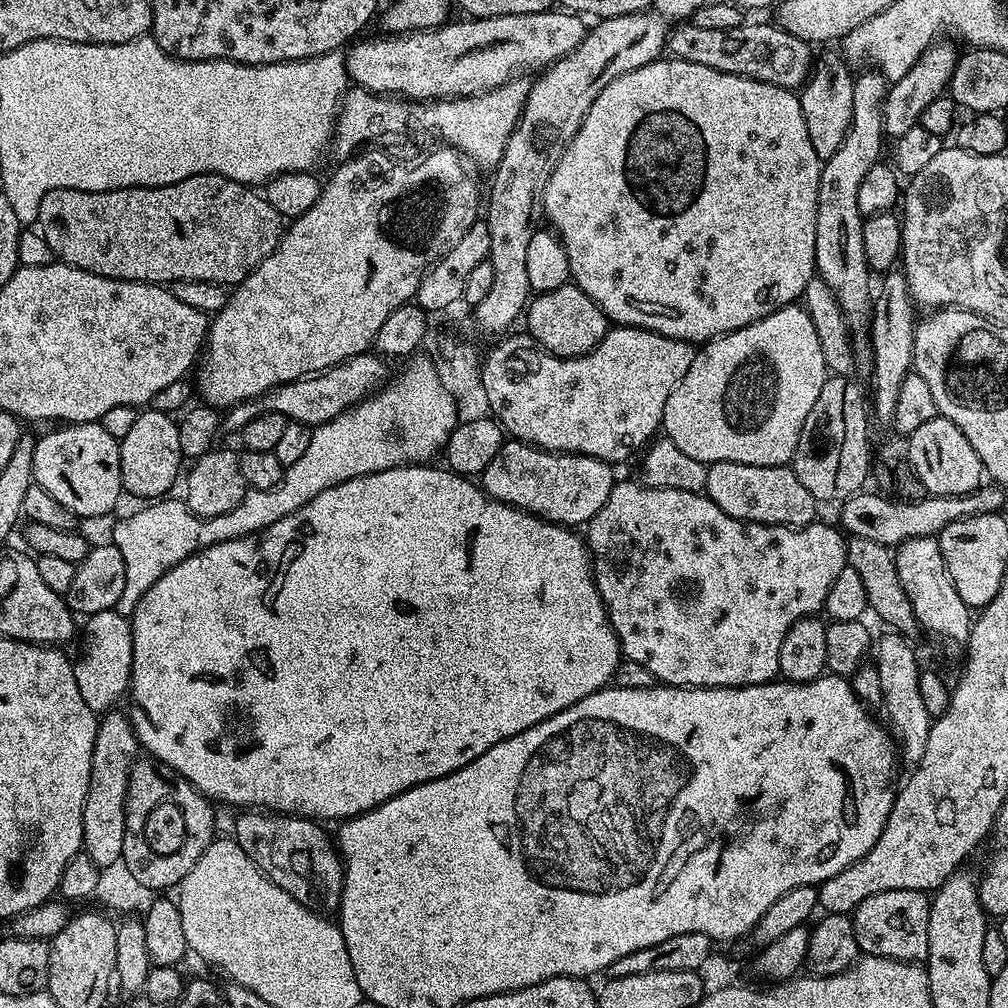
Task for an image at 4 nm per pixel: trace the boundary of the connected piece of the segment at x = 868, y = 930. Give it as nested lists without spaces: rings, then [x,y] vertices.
[[[886,890],[870,894],[850,914],[854,938],[865,956],[885,956],[891,960],[924,962],[928,958],[929,897],[918,890]]]

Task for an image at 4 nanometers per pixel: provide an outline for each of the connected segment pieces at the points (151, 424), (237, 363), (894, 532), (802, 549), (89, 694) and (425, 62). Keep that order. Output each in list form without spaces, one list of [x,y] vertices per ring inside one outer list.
[[[144,410],[120,442],[120,486],[140,502],[155,502],[167,497],[185,459],[178,446],[178,423],[169,413]]]
[[[440,146],[432,151],[436,152],[430,153],[425,160],[420,160],[417,164],[412,165],[395,164],[384,153],[387,152],[384,150],[364,150],[353,155],[343,161],[339,165],[340,169],[329,180],[326,180],[321,187],[318,202],[314,202],[314,206],[310,206],[310,210],[306,210],[306,214],[295,217],[289,223],[292,224],[289,228],[287,225],[283,229],[280,243],[277,244],[275,252],[271,252],[244,281],[231,289],[226,306],[211,317],[206,337],[206,351],[203,353],[202,363],[199,365],[199,368],[201,367],[200,394],[209,407],[224,410],[231,405],[255,400],[263,397],[264,393],[271,391],[272,388],[281,387],[283,384],[299,380],[301,377],[310,377],[315,373],[325,372],[344,360],[367,353],[373,347],[382,322],[386,322],[387,316],[393,310],[398,310],[398,306],[409,303],[415,297],[412,295],[419,288],[421,291],[428,270],[448,251],[454,249],[458,240],[466,234],[466,230],[470,230],[471,224],[478,219],[476,211],[480,208],[480,188],[476,185],[475,178],[468,173],[469,165],[466,163],[465,157],[461,156],[456,149],[447,146]]]
[[[981,486],[974,492],[967,492],[965,496],[934,496],[929,494],[923,500],[915,502],[887,500],[886,497],[879,496],[876,492],[868,491],[855,492],[853,496],[848,497],[839,505],[841,524],[839,527],[849,537],[870,538],[870,542],[896,546],[911,537],[935,537],[950,522],[958,522],[967,516],[1000,512],[1003,509],[1005,489],[1000,486]]]
[[[621,479],[610,490],[610,498],[606,498],[606,506],[594,514],[594,518],[586,525],[586,543],[589,553],[594,557],[591,561],[592,575],[596,581],[596,589],[608,612],[608,621],[612,623],[616,637],[620,639],[621,653],[627,659],[644,666],[655,679],[664,686],[677,688],[741,688],[747,684],[767,684],[777,679],[778,650],[782,650],[782,638],[786,638],[786,630],[794,626],[803,616],[817,615],[826,602],[826,594],[834,584],[834,578],[842,574],[848,562],[846,540],[835,527],[813,522],[805,528],[787,528],[777,524],[751,524],[749,520],[730,518],[707,495],[686,490],[670,490],[669,488],[650,488],[635,479]]]
[[[115,609],[99,611],[98,614],[85,619],[80,632],[81,638],[80,654],[78,658],[75,657],[73,663],[75,681],[86,706],[90,706],[92,712],[102,714],[117,705],[114,703],[119,700],[123,692],[125,695],[131,685],[133,666],[131,619],[118,614]]]
[[[568,10],[556,11],[460,18],[464,20],[457,24],[447,22],[424,32],[380,34],[377,40],[360,38],[346,52],[348,78],[367,92],[417,102],[489,92],[527,68],[547,68],[579,46],[586,33],[583,19]]]

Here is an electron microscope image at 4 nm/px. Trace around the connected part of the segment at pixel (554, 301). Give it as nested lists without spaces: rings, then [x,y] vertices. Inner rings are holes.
[[[571,282],[558,286],[558,290],[533,295],[526,309],[527,320],[527,335],[536,339],[536,343],[547,352],[561,358],[593,352],[610,327],[608,316],[597,306],[594,298]]]

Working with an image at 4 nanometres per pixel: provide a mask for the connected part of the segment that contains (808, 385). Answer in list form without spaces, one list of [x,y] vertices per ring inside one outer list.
[[[799,303],[788,304],[785,308],[779,308],[777,312],[771,312],[769,316],[764,316],[758,322],[742,326],[730,334],[720,336],[717,340],[707,341],[697,351],[694,362],[690,362],[690,370],[686,370],[682,382],[678,382],[678,386],[672,391],[666,402],[662,425],[663,435],[672,440],[674,446],[678,446],[678,450],[682,450],[682,454],[690,454],[690,458],[702,462],[705,466],[714,462],[742,462],[750,466],[787,465],[793,454],[796,453],[798,438],[802,434],[802,426],[806,422],[806,414],[810,414],[810,410],[814,410],[814,402],[818,402],[818,394],[822,394],[822,386],[829,375],[830,366],[824,357],[818,330],[814,330],[814,322],[810,318],[808,309]]]

